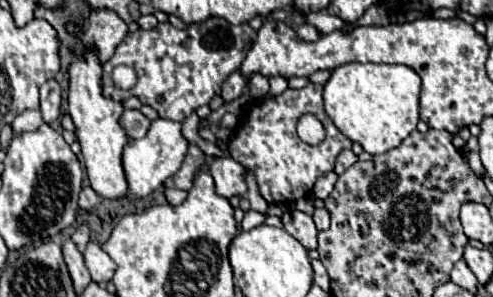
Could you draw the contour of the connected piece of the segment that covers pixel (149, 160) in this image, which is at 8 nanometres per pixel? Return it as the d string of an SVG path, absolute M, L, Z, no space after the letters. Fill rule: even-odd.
M158 118L152 122L148 134L140 140L132 140L124 150L124 172L128 176L128 198L144 198L154 192L166 178L176 174L188 154L188 140L182 134L182 124L174 120Z

